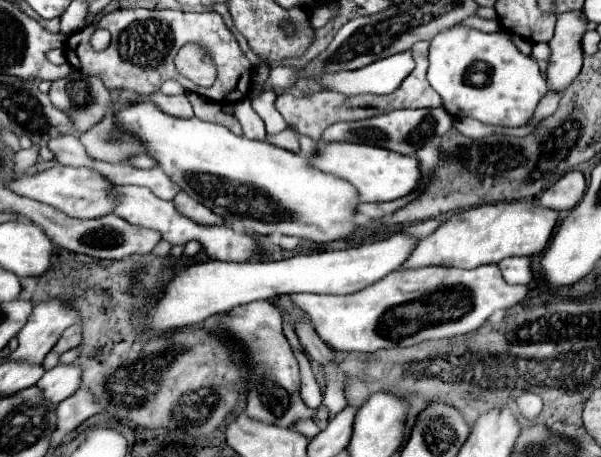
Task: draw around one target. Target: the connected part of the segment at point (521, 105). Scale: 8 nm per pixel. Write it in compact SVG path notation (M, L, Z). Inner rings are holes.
M453 26L451 30L445 30L441 34L437 34L431 40L431 50L429 50L429 72L427 72L427 80L429 84L439 92L439 96L443 98L443 108L454 118L475 118L487 126L525 126L531 118L533 112L539 104L539 100L547 94L547 78L545 74L539 70L537 62L531 56L525 56L523 52L519 52L519 48L511 42L507 32L493 32L493 34L485 34L473 28L465 28L465 26ZM477 62L483 62L489 70L489 82L485 86L473 86L467 80L467 72L473 70L473 66Z

